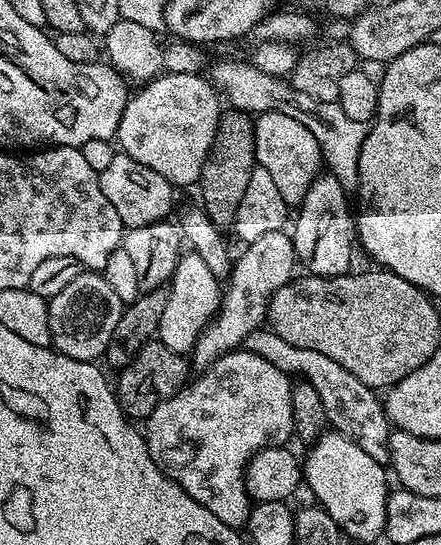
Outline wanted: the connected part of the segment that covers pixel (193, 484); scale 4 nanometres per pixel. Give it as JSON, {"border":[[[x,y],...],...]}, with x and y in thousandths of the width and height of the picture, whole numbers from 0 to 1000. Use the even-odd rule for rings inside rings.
{"border":[[[560,640],[515,644],[503,657],[478,666],[474,673],[460,675],[447,688],[454,690],[444,697],[438,694],[433,701],[410,710],[397,725],[388,725],[376,736],[367,736],[367,743],[358,743],[358,750],[349,750],[349,758],[336,761],[331,771],[331,782],[336,782],[336,791],[331,789],[336,829],[340,831],[340,839],[349,839],[354,851],[372,862],[374,872],[392,879],[431,912],[440,912],[440,919],[449,919],[449,927],[476,934],[476,941],[485,941],[485,949],[494,949],[494,956],[544,971],[560,961],[562,943],[574,934],[562,895],[553,892],[553,868],[562,862],[565,846],[594,822],[610,817],[644,817],[655,811],[651,807],[653,804],[664,804],[667,785],[671,782],[671,774],[667,772],[667,743],[662,741],[664,697],[655,690],[637,684],[630,677],[621,677],[621,670],[612,670],[612,662],[585,655],[576,646]]]}

